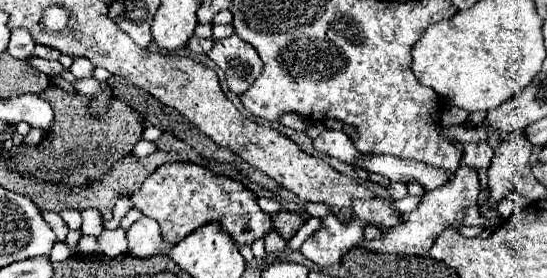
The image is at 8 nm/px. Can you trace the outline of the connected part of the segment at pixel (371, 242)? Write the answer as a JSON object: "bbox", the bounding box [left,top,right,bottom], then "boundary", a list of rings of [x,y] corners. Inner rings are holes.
{"bbox":[357,167,501,255],"boundary":[[[459,167],[457,179],[453,179],[453,183],[449,183],[449,187],[439,187],[435,191],[425,193],[415,211],[401,215],[399,225],[383,227],[381,235],[377,239],[363,239],[357,245],[357,249],[365,249],[369,253],[387,253],[387,255],[427,255],[429,249],[433,247],[437,235],[441,235],[443,229],[500,225],[501,217],[487,219],[477,211],[477,195],[479,195],[477,171],[469,171],[465,167]]]}

